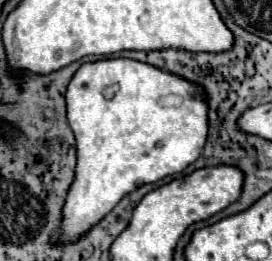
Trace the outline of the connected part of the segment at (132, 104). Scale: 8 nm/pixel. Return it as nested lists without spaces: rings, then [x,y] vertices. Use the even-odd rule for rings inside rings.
[[[116,57],[84,63],[68,83],[66,107],[68,123],[76,135],[78,163],[76,179],[68,191],[62,211],[60,241],[72,241],[84,235],[136,187],[156,183],[168,175],[184,171],[200,157],[208,137],[208,103],[204,103],[200,87],[196,87],[196,83],[188,83],[188,79],[180,79],[180,75],[168,75],[168,71],[160,71],[160,67],[152,67],[150,63],[140,63],[136,59]],[[110,85],[116,85],[116,91],[108,99],[104,97],[104,89]]]

